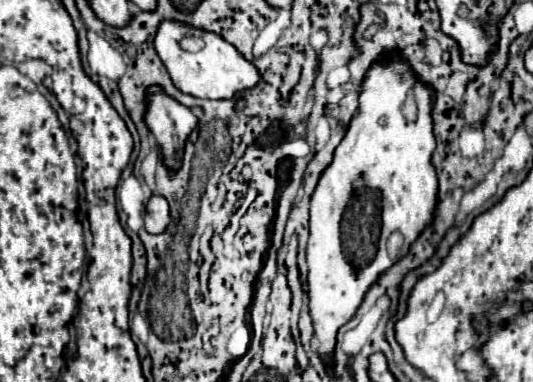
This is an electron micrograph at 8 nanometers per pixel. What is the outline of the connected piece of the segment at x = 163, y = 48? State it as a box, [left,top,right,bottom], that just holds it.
[155,21,261,99]

